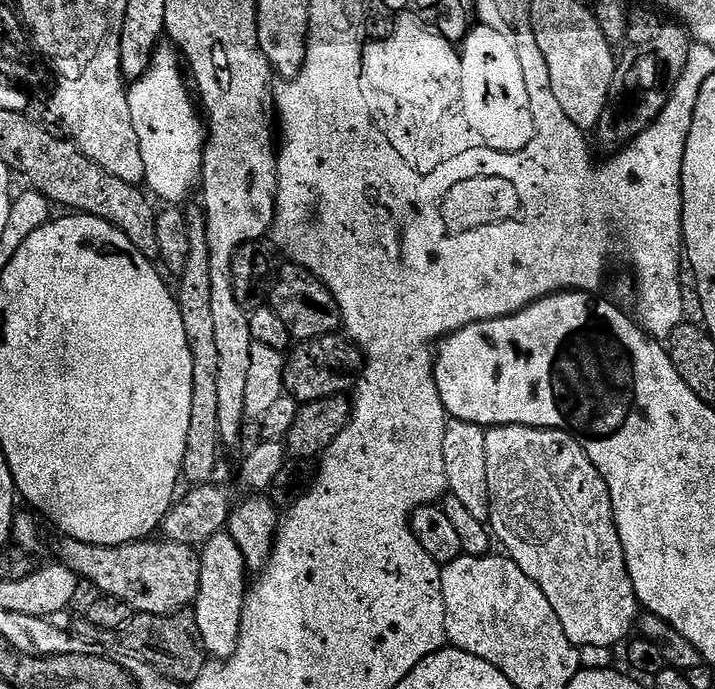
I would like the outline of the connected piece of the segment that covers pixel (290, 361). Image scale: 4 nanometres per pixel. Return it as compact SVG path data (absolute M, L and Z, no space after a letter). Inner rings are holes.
M333 334L317 340L297 343L284 361L284 391L298 405L309 404L318 398L330 398L351 393L364 371L364 354L343 335Z

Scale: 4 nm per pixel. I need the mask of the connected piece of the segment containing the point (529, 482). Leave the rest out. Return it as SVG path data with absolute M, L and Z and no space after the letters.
M502 424L489 427L486 431L486 482L490 482L490 514L487 523L490 531L506 553L509 560L514 561L546 594L546 599L550 601L550 606L554 606L554 614L558 614L558 622L562 622L562 630L566 630L566 638L575 644L577 648L586 646L598 646L612 648L619 640L629 639L628 631L633 631L634 625L638 620L638 605L634 586L630 582L630 574L626 566L624 557L624 547L618 538L618 530L614 522L612 513L612 503L610 502L610 490L602 478L602 474L590 462L590 458L582 450L582 446L576 441L576 437L570 432L557 430L555 428L527 428L521 424Z

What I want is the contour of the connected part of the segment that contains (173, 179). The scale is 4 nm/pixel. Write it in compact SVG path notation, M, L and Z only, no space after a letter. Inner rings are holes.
M161 46L156 49L156 53L152 55L152 65L148 67L146 74L128 88L128 101L134 134L138 134L138 146L142 152L147 191L153 197L156 195L158 199L165 200L165 205L179 205L179 200L186 199L191 194L192 187L201 183L204 174L206 124L186 83L182 57L175 47Z

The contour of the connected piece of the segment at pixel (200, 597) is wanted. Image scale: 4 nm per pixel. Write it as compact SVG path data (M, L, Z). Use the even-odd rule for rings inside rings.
M227 531L210 538L199 549L201 581L194 601L194 615L200 631L200 643L209 657L223 662L234 654L240 637L244 597L250 587L250 572L244 566L242 550Z

